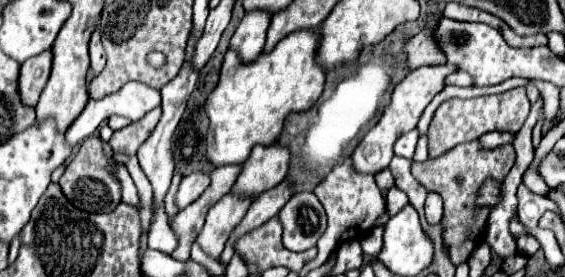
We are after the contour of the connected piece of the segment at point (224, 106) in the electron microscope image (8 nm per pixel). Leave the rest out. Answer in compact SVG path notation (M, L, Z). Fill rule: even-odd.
M315 30L291 32L277 42L273 52L261 54L251 64L239 62L233 50L225 54L219 82L205 102L205 114L209 116L207 160L213 166L243 164L255 144L271 146L279 140L289 114L309 110L317 102L325 72L315 64L311 52L315 52Z

